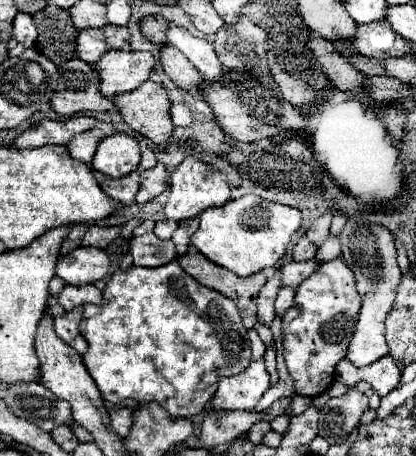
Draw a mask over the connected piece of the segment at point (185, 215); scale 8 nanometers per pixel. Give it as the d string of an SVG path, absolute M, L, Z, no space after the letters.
M189 156L175 168L175 172L171 176L171 192L169 192L169 198L165 204L165 216L169 220L183 222L183 220L199 216L207 208L223 206L223 204L227 204L227 200L231 200L231 194L229 194L229 184L225 182L225 176L219 174L213 166L203 164L201 160Z

